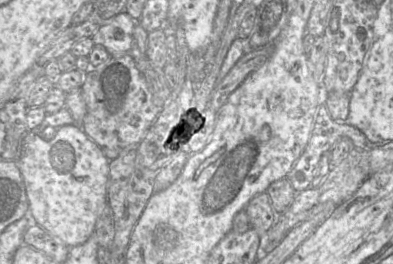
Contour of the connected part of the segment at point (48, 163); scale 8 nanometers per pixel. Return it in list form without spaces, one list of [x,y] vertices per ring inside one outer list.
[[[74,123],[58,128],[57,134],[49,141],[29,131],[17,162],[33,221],[70,248],[85,243],[95,232],[97,220],[107,203],[110,160],[102,149],[87,136],[80,125]]]

